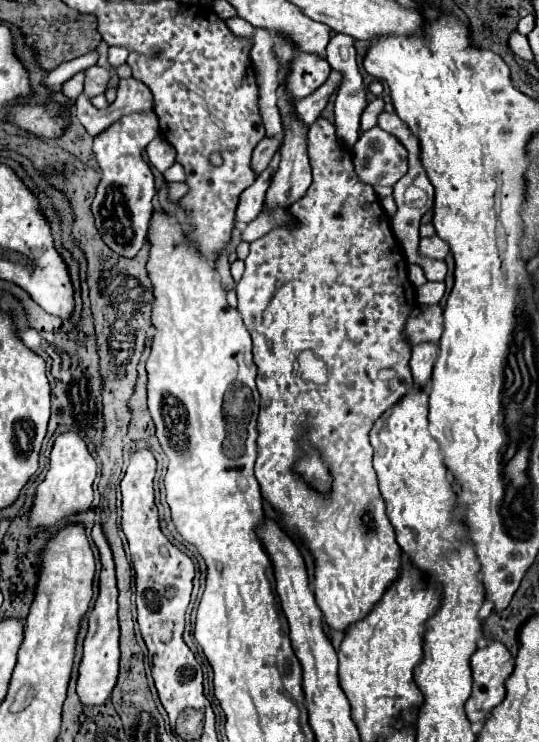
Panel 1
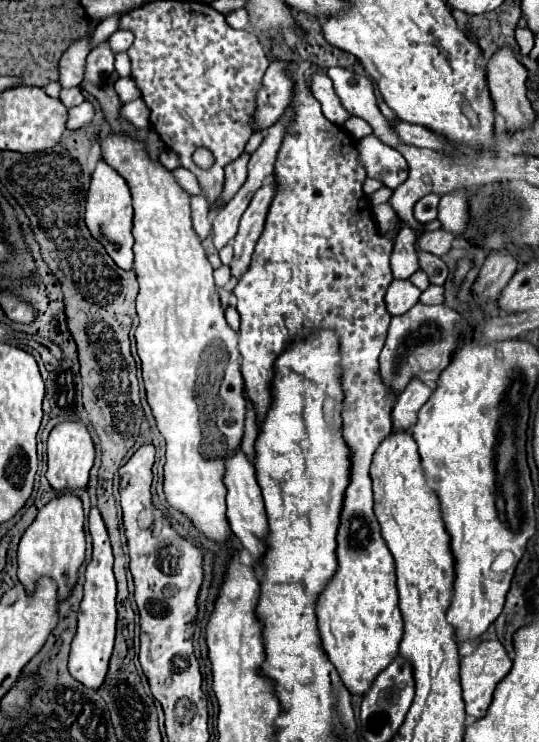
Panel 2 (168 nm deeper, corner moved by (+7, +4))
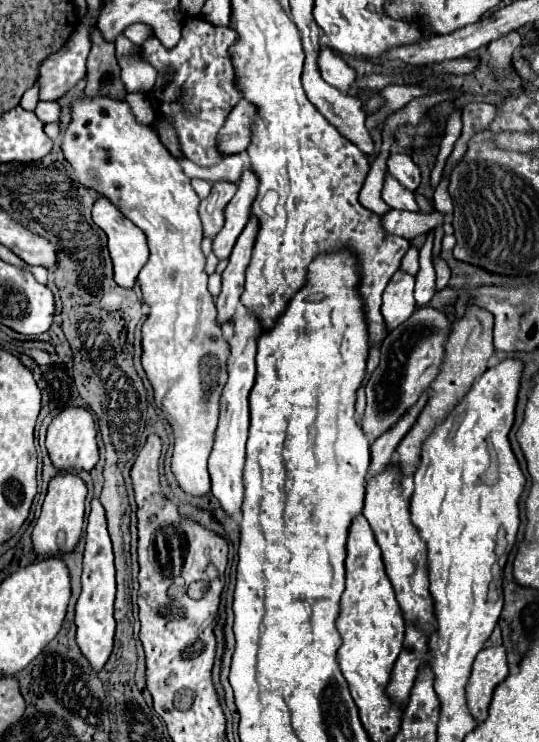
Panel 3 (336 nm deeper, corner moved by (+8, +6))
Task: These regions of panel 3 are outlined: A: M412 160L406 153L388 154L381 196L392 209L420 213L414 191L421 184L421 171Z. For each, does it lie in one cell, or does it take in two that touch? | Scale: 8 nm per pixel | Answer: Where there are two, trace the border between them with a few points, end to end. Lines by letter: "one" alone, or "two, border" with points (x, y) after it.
A: two, border (387, 170), (402, 185), (413, 191)

